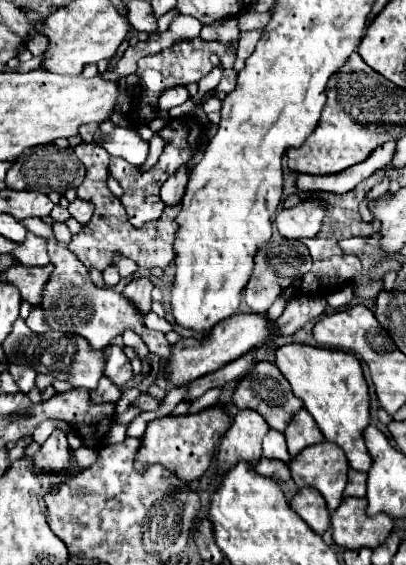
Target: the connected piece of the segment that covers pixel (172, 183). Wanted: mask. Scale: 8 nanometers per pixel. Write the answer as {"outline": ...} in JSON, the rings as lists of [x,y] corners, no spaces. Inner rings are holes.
{"outline":[[[182,167],[182,169],[178,169],[178,171],[162,185],[160,197],[162,197],[162,201],[164,201],[168,207],[180,205],[182,195],[184,195],[184,187],[186,187],[186,181],[188,181],[188,173],[186,173],[186,167]]]}

